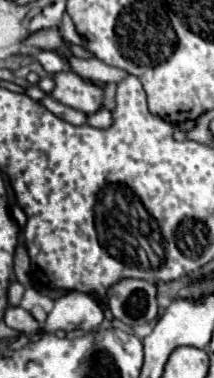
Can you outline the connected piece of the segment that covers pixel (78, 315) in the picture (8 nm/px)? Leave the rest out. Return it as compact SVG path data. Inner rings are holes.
M68 292L66 296L58 298L54 302L54 310L48 314L42 332L36 334L32 340L38 340L44 332L56 332L56 330L84 330L92 332L96 330L104 320L102 308L96 304L96 300L82 292Z

